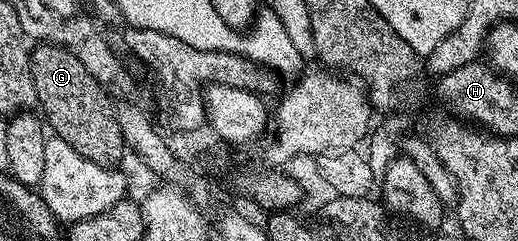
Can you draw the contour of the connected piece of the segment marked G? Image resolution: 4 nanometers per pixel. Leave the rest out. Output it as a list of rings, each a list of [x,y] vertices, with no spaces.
[[[39,43],[31,50],[33,87],[37,91],[37,102],[43,110],[42,116],[54,136],[65,139],[73,151],[85,155],[98,165],[118,166],[125,154],[123,136],[119,126],[116,106],[111,106],[108,90],[65,47]]]

